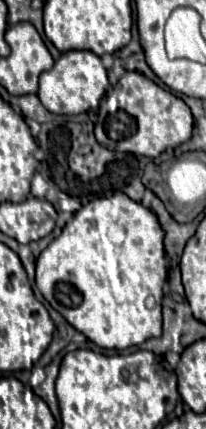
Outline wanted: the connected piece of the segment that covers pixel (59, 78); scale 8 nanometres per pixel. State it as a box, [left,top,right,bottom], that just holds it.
[38,51,110,115]

